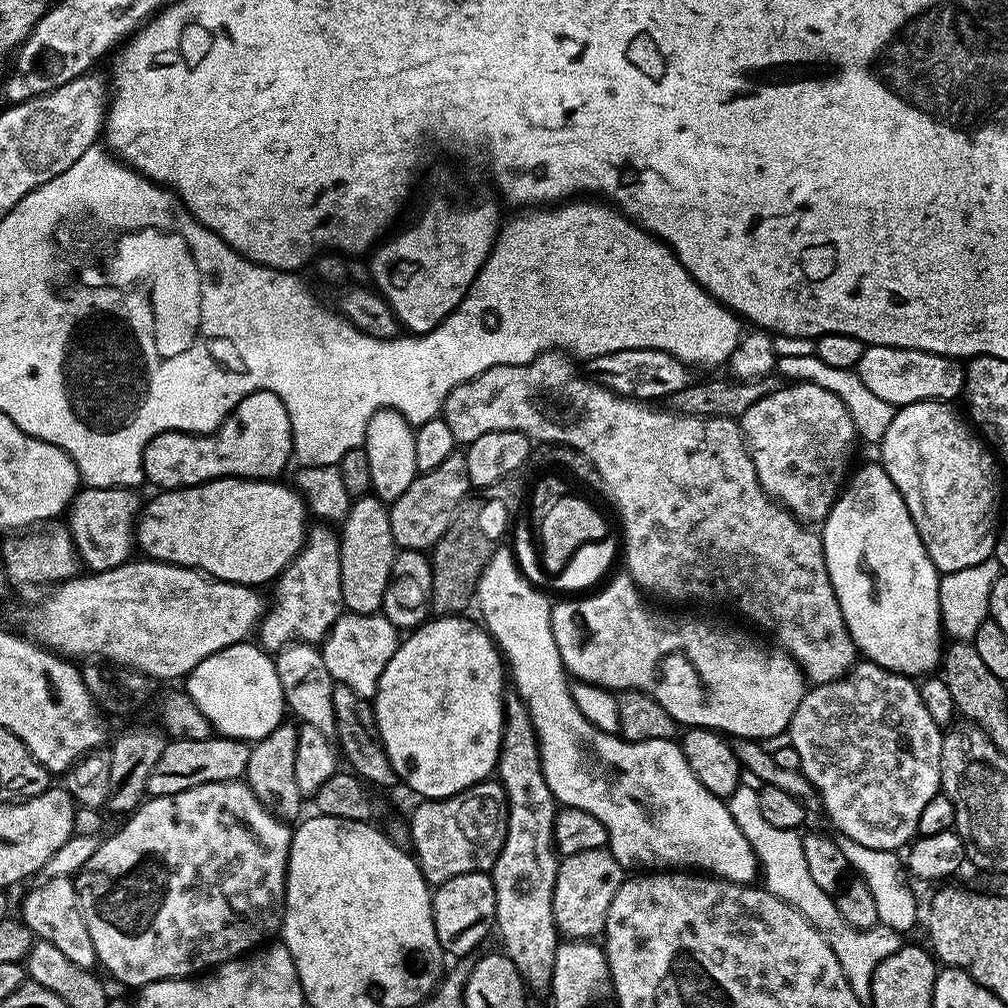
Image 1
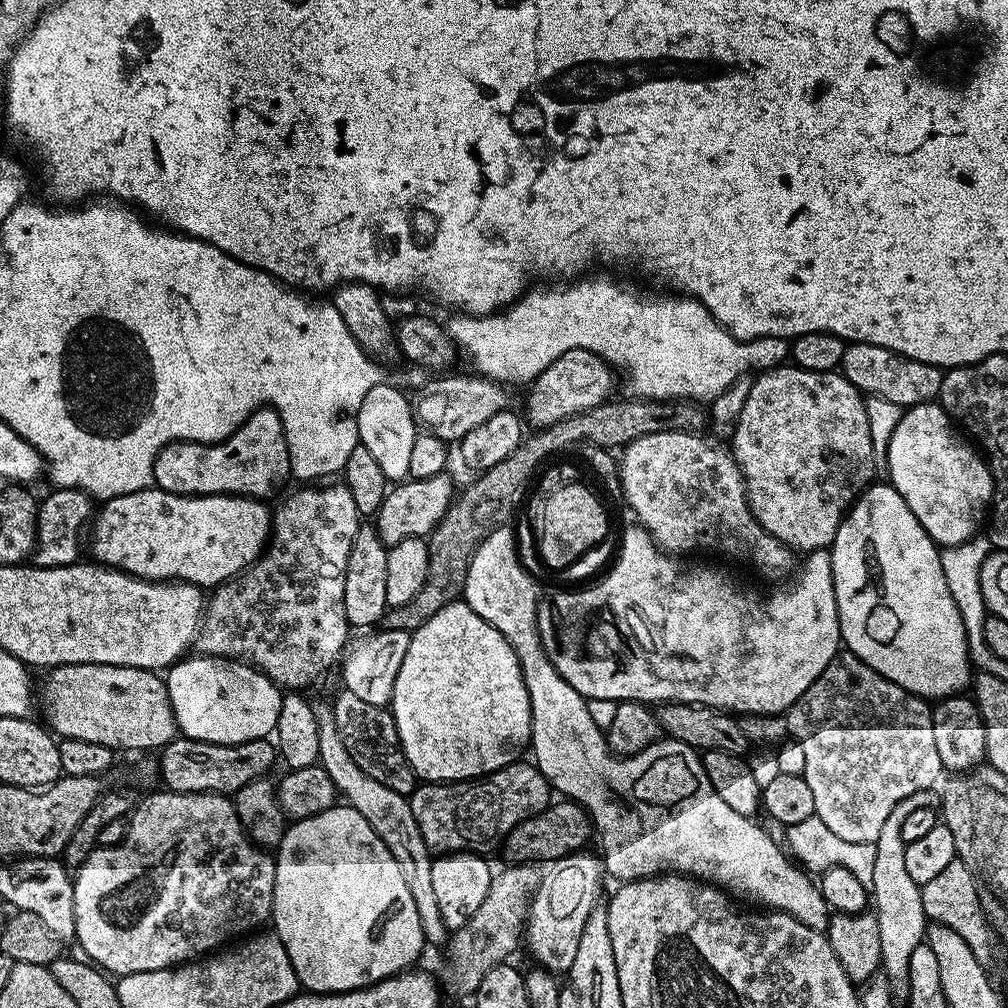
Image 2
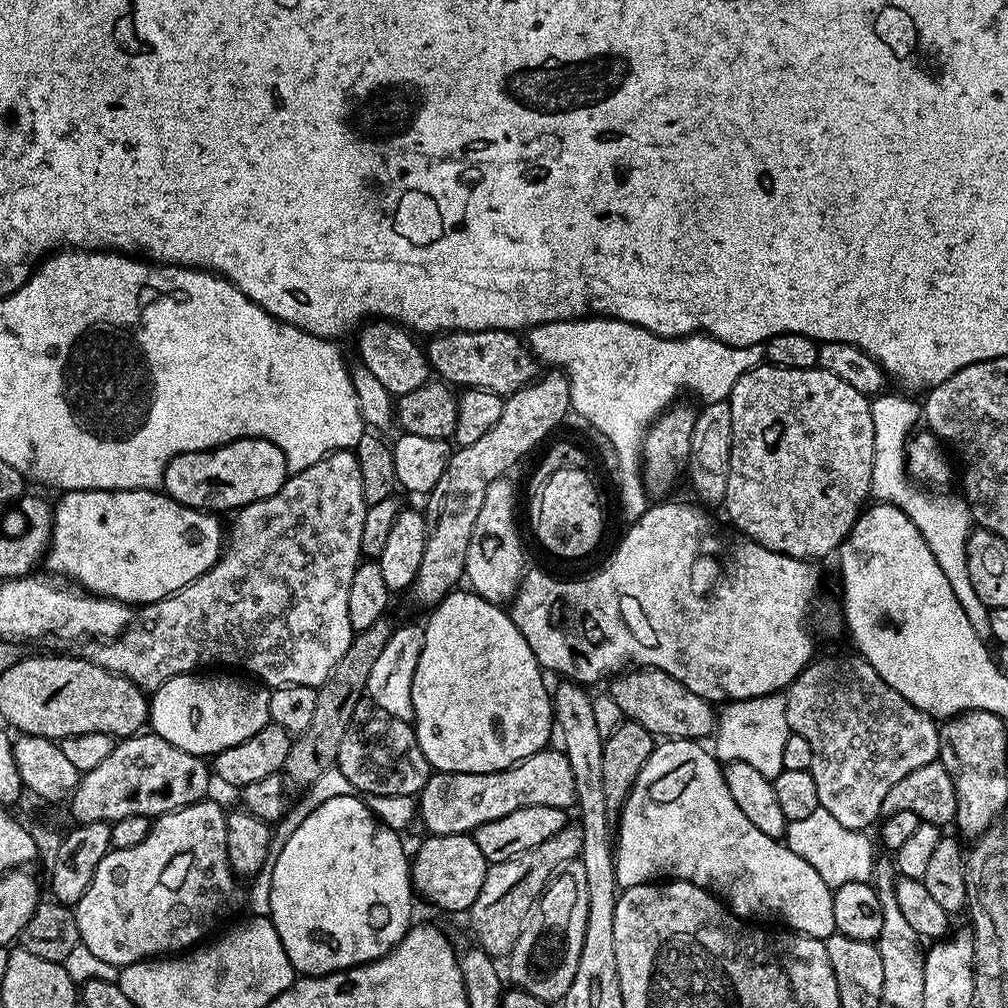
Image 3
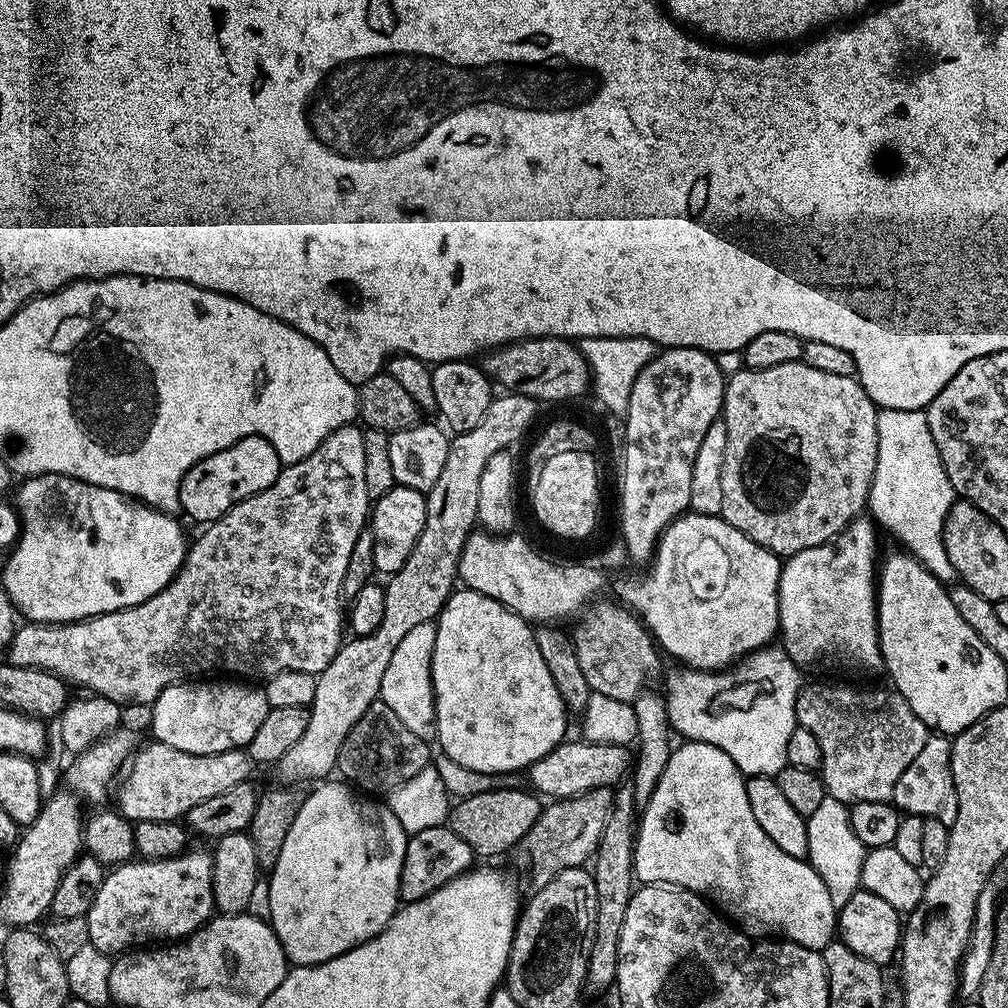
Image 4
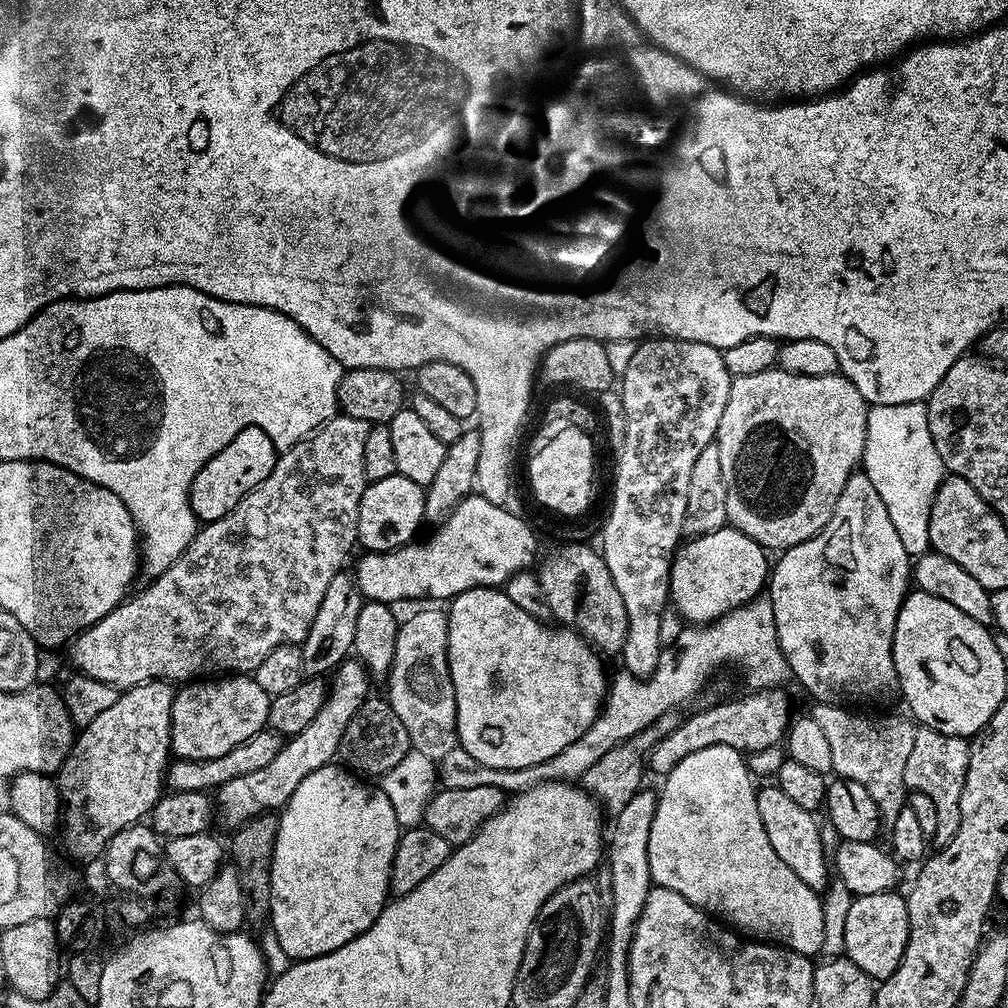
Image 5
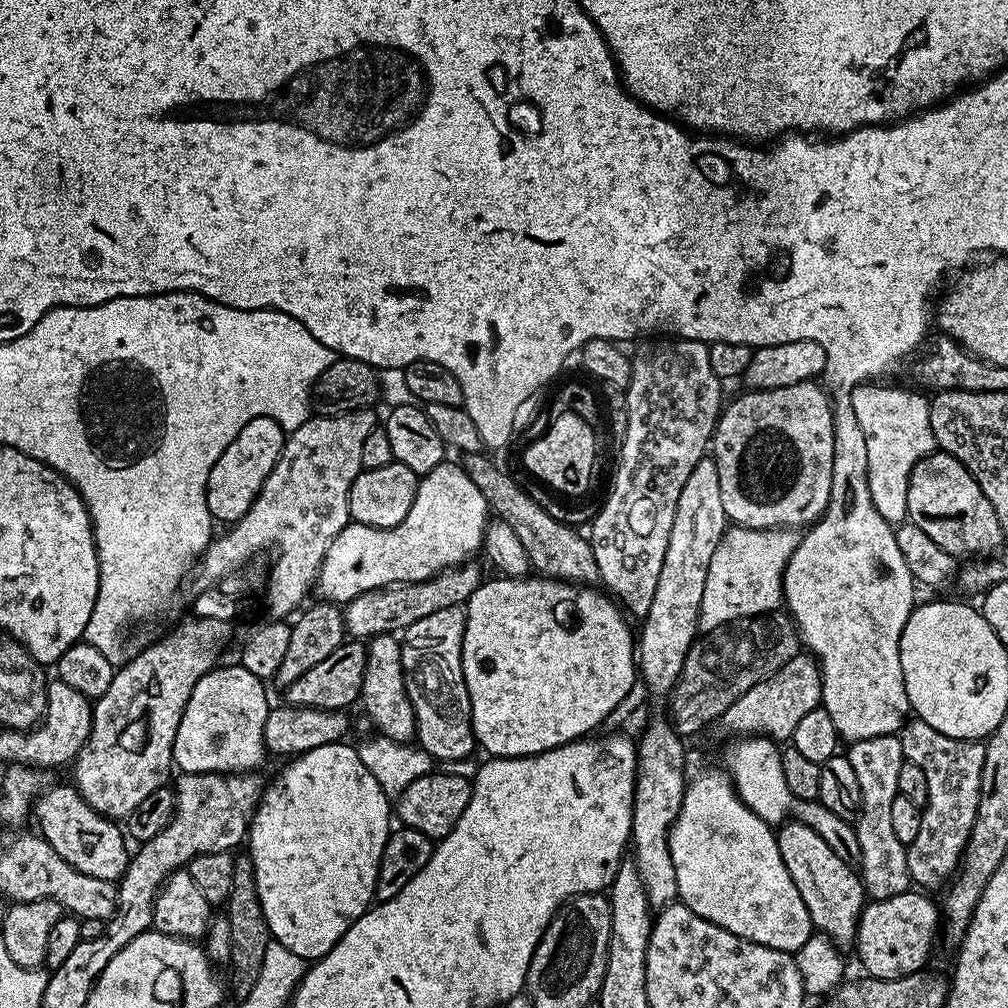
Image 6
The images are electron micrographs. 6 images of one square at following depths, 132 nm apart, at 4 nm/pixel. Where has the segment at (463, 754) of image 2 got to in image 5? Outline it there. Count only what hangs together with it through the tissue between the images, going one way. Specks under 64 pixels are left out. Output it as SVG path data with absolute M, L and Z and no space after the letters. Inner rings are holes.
M471 588L462 594L452 597L448 614L448 669L450 678L454 682L454 694L456 695L456 738L459 747L466 750L482 766L491 768L525 768L534 766L538 762L546 762L554 758L554 754L562 754L566 746L570 746L596 720L602 711L602 705L606 699L606 676L604 680L604 664L601 653L597 652L587 640L573 632L571 628L552 626L548 629L547 623L534 619L526 610L514 606L510 598L500 588Z

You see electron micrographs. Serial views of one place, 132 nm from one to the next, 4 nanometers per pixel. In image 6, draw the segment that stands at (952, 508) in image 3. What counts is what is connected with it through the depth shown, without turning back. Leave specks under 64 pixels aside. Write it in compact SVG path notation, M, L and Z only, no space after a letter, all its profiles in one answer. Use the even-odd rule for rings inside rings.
M876 382L855 385L852 388L852 405L866 434L868 481L874 506L889 524L899 526L905 523L908 515L910 474L923 456L937 451L938 445L930 426L929 397L919 396L908 388L880 386Z

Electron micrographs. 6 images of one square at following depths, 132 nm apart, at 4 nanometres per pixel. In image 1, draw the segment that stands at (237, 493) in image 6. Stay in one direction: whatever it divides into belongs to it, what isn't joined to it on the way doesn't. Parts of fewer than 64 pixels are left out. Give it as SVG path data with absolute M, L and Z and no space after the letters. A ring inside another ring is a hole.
M255 392L242 402L215 432L163 432L146 446L142 466L144 479L160 490L189 488L208 480L235 476L242 480L276 480L292 454L292 427L283 402L269 392Z

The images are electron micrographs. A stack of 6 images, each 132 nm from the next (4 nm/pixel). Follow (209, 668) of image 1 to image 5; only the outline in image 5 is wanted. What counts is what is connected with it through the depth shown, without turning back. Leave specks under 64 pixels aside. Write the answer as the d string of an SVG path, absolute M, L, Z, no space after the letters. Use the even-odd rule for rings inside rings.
M251 675L208 678L181 688L172 697L172 752L181 760L218 758L246 742L268 719L270 697Z

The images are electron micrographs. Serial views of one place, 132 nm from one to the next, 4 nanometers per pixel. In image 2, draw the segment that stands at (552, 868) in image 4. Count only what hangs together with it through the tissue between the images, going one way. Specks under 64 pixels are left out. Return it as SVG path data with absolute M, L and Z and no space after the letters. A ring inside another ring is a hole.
M504 866L504 868L493 875L492 881L490 882L490 890L486 890L486 898L482 898L482 906L478 906L478 910L474 914L474 918L470 918L470 922L466 926L455 929L451 933L450 939L447 941L446 949L448 948L448 965L444 968L444 984L442 980L442 988L445 993L448 992L452 996L468 996L468 998L475 997L478 986L482 986L482 978L486 978L486 974L490 974L490 970L494 970L494 966L505 963L509 959L508 955L515 950L516 947L521 947L522 944L522 931L525 929L526 913L528 910L528 905L532 898L532 893L535 892L538 883L538 872L537 869L532 869L532 866Z

